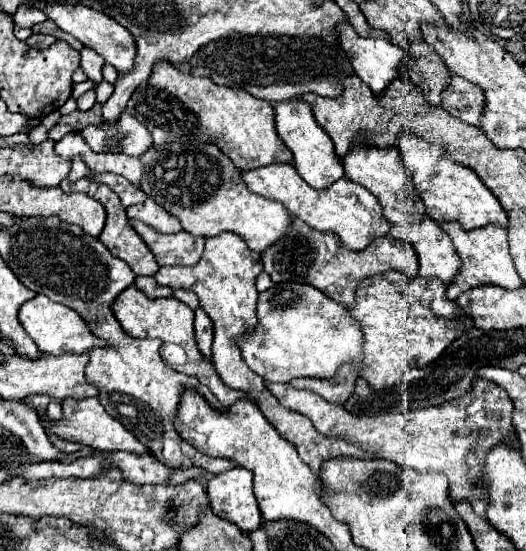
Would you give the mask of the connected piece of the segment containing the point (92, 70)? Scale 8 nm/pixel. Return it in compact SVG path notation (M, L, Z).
M83 47L79 53L81 53L81 69L87 73L89 79L93 79L95 83L99 83L103 79L101 77L101 69L103 69L105 61L95 51L91 51L87 47Z

